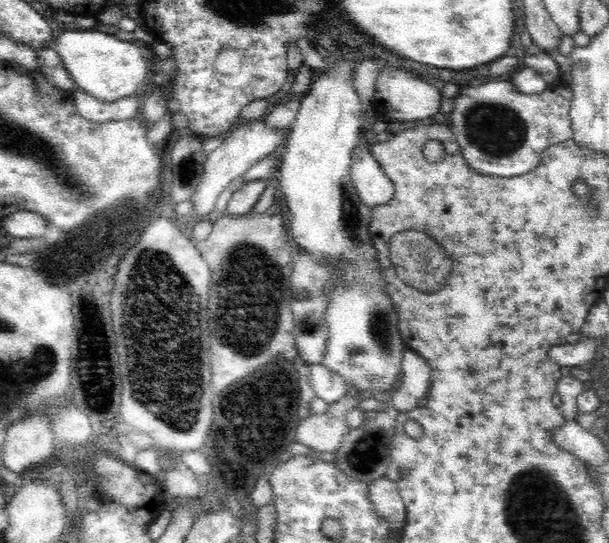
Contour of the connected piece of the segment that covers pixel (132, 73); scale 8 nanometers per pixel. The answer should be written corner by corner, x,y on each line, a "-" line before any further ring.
68,31
60,37
51,47
57,51
63,66
67,69
70,77
74,79
80,90
105,102
116,101
123,97
139,95
140,85
150,69
146,57
148,48
142,49
137,46
130,37
112,37
100,31

